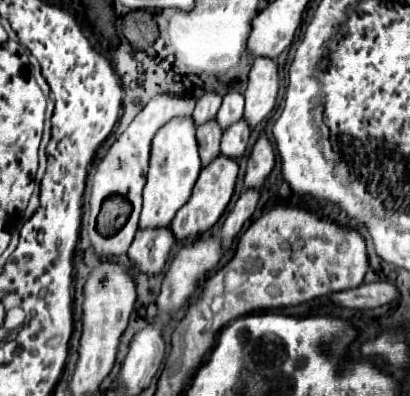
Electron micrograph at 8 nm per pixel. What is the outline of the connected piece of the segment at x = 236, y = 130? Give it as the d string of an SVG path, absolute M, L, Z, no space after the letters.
M246 119L236 121L222 135L222 153L232 159L240 159L248 145L248 139L250 139L250 127L246 125Z

